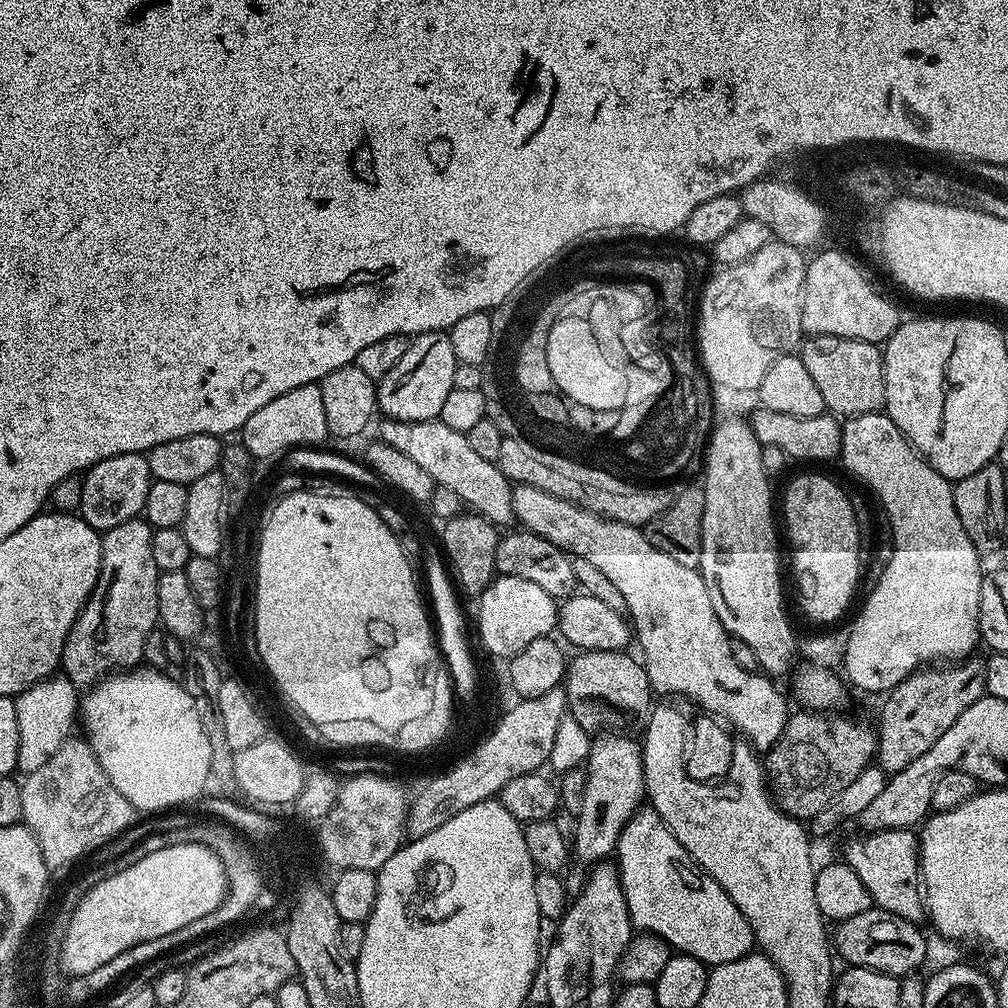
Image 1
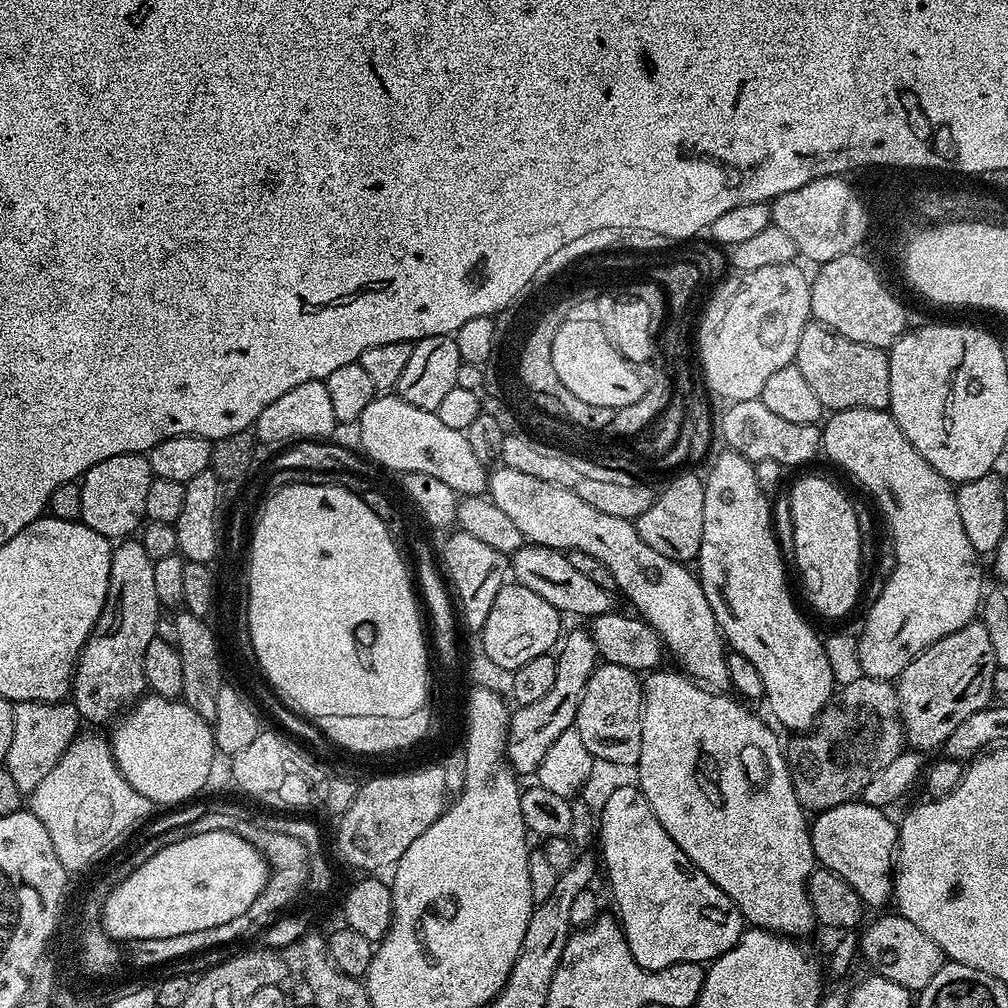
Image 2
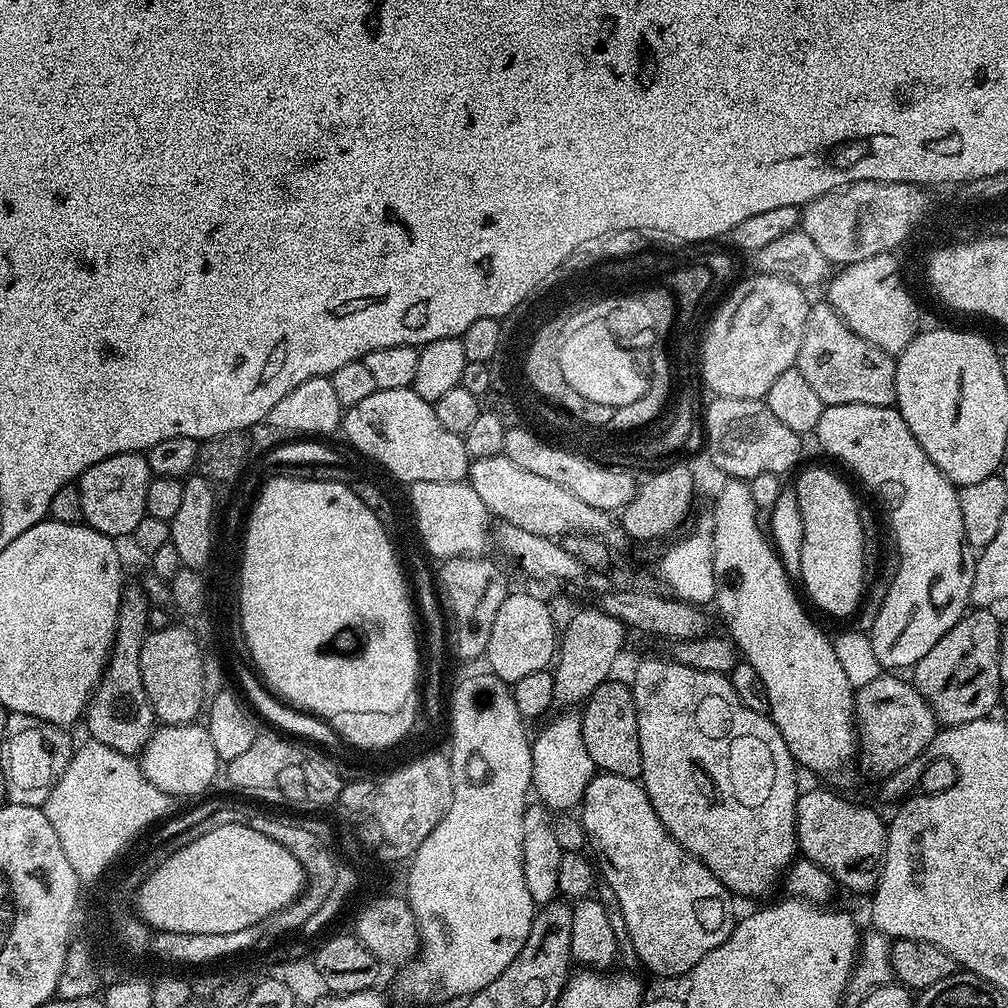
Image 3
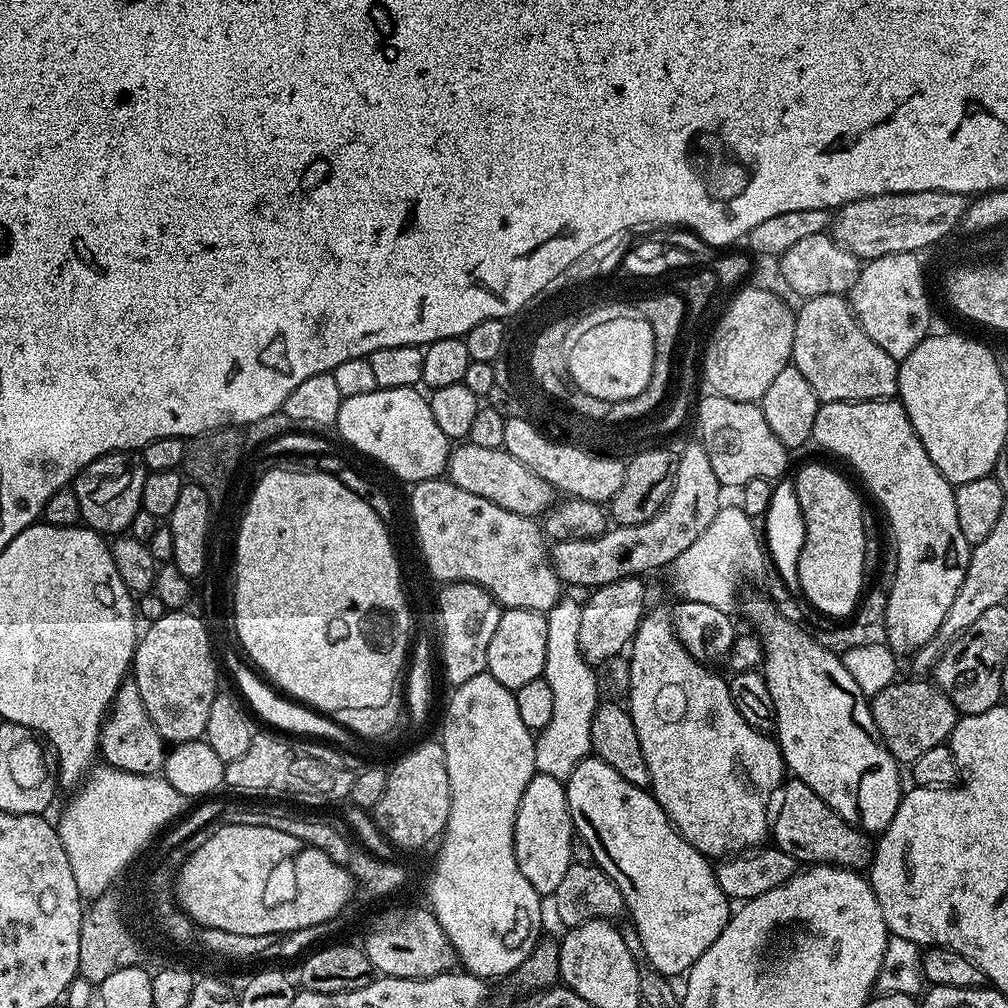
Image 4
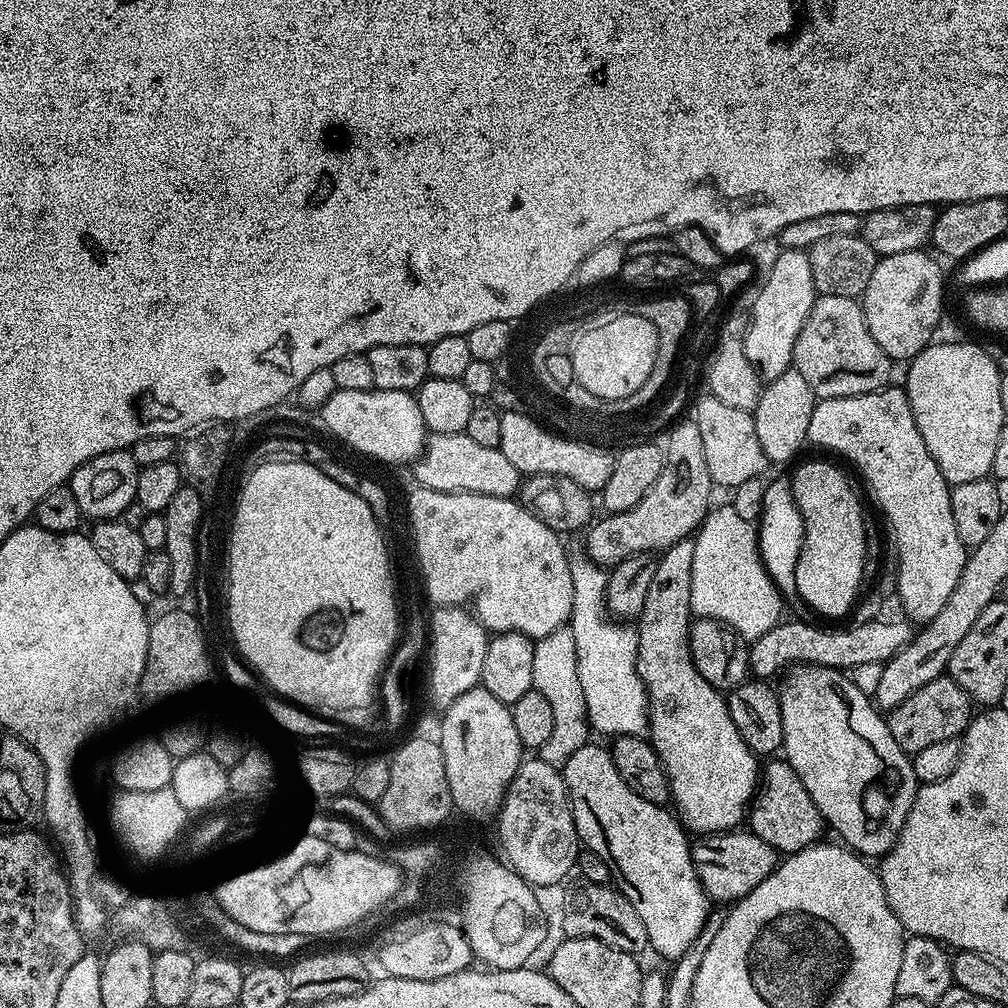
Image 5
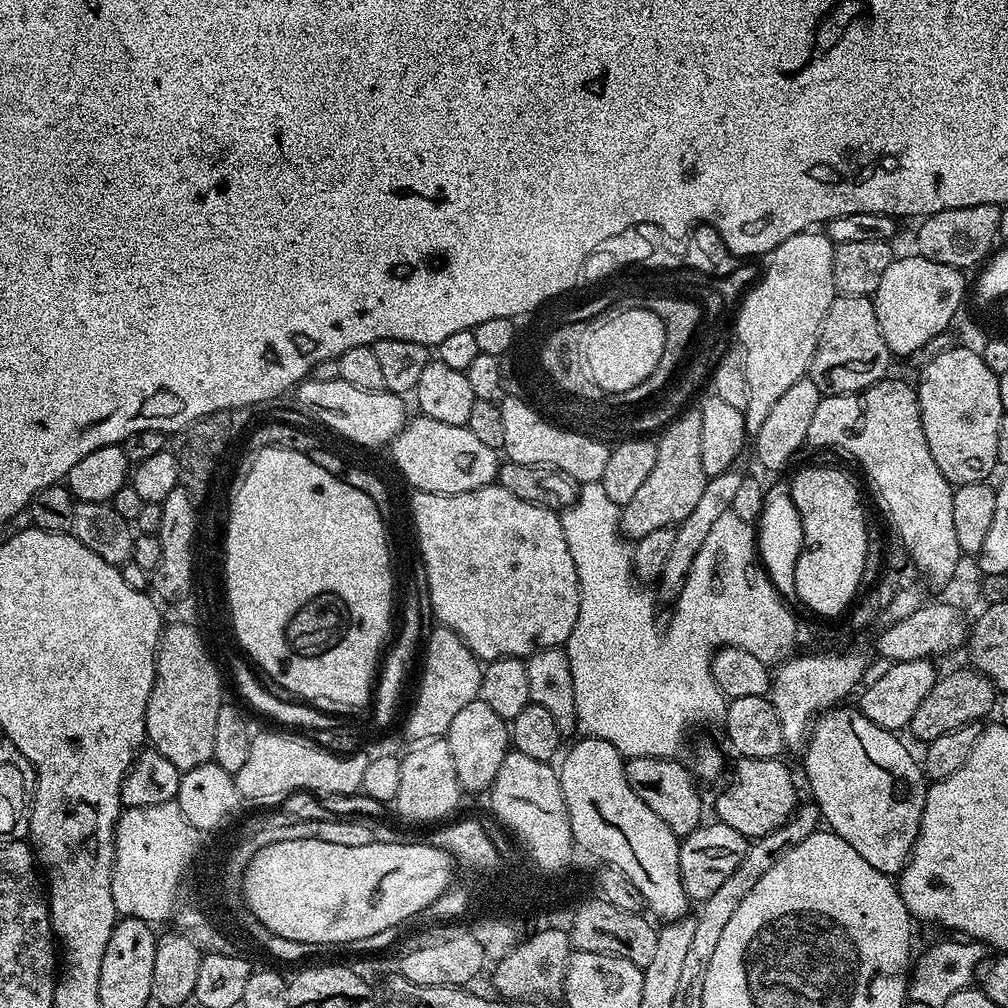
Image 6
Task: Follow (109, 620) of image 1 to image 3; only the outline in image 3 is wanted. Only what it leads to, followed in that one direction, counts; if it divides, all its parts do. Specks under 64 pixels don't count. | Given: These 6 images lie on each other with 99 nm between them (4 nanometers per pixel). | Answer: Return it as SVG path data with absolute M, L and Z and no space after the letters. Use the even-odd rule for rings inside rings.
M140 586L125 587L124 596L120 600L120 613L116 623L116 637L112 643L112 655L108 665L104 667L102 678L95 692L88 699L88 733L91 739L102 742L102 746L110 746L110 750L118 750L118 754L139 757L152 737L156 716L152 713L150 698L146 694L146 686L142 686L142 670L140 669L140 651L144 638L148 635L149 604Z

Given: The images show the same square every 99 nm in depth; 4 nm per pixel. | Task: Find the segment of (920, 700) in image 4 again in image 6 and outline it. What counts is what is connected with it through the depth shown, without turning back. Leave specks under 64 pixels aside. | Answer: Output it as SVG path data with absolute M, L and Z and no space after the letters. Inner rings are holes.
M971 666L960 668L949 676L941 675L936 685L922 698L922 706L914 710L914 718L910 725L913 732L921 742L934 738L942 738L942 734L950 734L950 730L958 730L967 724L983 721L983 716L993 715L998 704L998 690L981 672Z

